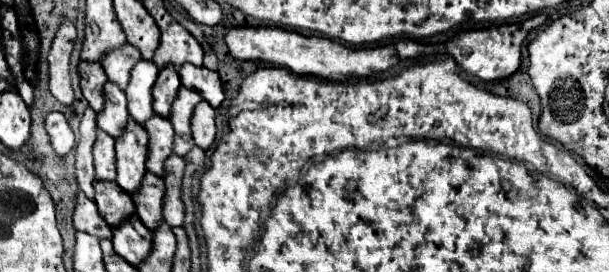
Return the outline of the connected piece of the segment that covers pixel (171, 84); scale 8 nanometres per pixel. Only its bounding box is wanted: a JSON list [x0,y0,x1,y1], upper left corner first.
[154,67,180,119]

